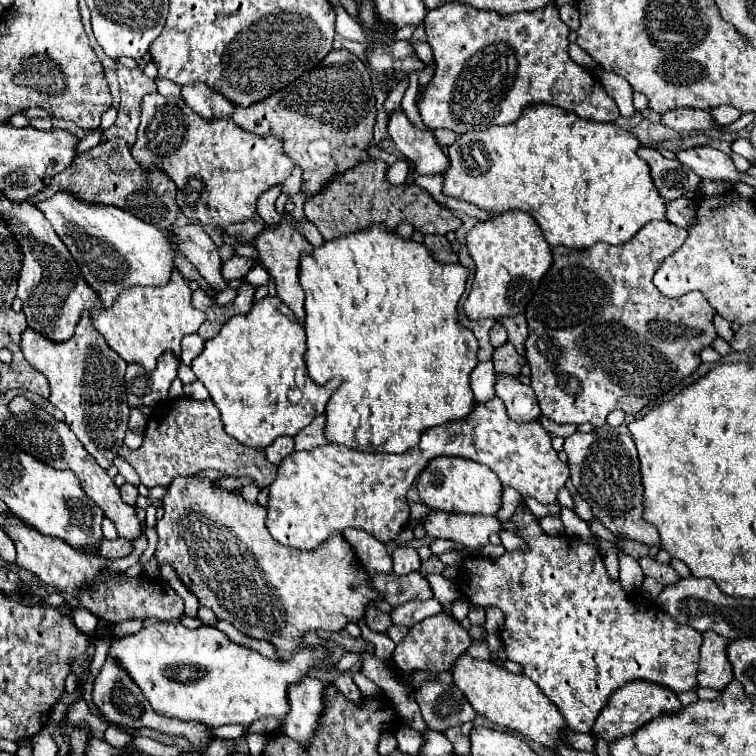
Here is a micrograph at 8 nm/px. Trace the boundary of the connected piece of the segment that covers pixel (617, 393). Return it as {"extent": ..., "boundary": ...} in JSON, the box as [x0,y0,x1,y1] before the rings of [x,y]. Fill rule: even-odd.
{"extent":[526,221,716,429],"boundary":[[[652,221],[624,245],[596,243],[588,249],[552,249],[554,263],[526,307],[526,363],[530,365],[530,387],[536,393],[544,417],[562,425],[590,423],[594,429],[602,427],[614,409],[636,415],[700,365],[700,349],[710,345],[716,337],[712,325],[714,309],[702,293],[668,299],[660,295],[652,283],[652,275],[664,257],[678,251],[686,235],[686,229],[668,221]]]}

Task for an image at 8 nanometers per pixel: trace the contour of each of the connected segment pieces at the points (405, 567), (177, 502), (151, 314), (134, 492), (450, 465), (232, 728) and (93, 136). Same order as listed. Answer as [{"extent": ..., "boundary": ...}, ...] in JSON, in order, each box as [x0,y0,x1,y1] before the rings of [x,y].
[{"extent":[392,547,420,575],"boundary":[[[398,547],[392,553],[392,561],[394,561],[394,573],[396,575],[408,575],[410,571],[418,571],[420,569],[420,557],[418,551],[414,547]]]},{"extent":[156,475,382,651],"boundary":[[[178,475],[162,497],[164,517],[156,525],[158,563],[172,563],[180,581],[198,597],[200,605],[212,609],[220,619],[232,623],[248,637],[270,641],[282,651],[294,651],[300,637],[314,629],[340,631],[346,623],[358,621],[372,599],[382,599],[368,587],[368,575],[352,555],[344,535],[332,535],[316,551],[296,551],[276,543],[266,527],[266,507],[248,503],[238,489],[220,489],[216,481],[198,475]]]},{"extent":[90,269,206,371],"boundary":[[[178,269],[172,271],[170,281],[164,287],[130,287],[120,293],[120,299],[116,299],[112,307],[94,309],[90,311],[90,317],[92,325],[126,363],[138,363],[146,371],[156,367],[156,361],[164,351],[180,355],[182,337],[196,333],[206,319],[206,315],[192,305],[192,289]]]},{"extent":[119,483,138,505],"boundary":[[[124,483],[119,490],[124,502],[129,505],[136,505],[136,497],[138,497],[138,487],[136,487],[136,485]]]},{"extent":[418,457,502,515],"boundary":[[[436,457],[418,477],[418,491],[424,505],[432,509],[442,509],[448,513],[480,513],[496,515],[500,507],[502,485],[494,471],[486,465],[464,459],[464,457]]]},{"extent":[210,725,246,739],"boundary":[[[228,725],[228,727],[210,729],[210,735],[212,735],[212,739],[238,739],[238,737],[244,737],[244,731],[246,729],[242,729],[238,725]]]},{"extent":[78,129,102,153],"boundary":[[[94,129],[94,131],[86,133],[86,137],[78,143],[78,153],[84,153],[84,151],[96,147],[100,143],[100,137],[102,137],[102,129]]]}]

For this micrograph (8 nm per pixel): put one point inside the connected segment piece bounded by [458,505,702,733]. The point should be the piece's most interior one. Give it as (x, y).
(579, 636)

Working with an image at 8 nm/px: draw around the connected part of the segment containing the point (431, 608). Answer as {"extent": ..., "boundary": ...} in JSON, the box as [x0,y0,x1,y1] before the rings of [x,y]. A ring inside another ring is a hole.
{"extent":[390,599,442,627],"boundary":[[[428,599],[428,601],[408,601],[398,607],[394,607],[390,611],[390,619],[392,625],[404,625],[404,627],[414,627],[416,623],[424,621],[426,617],[432,617],[436,613],[440,613],[442,607],[436,599]]]}

